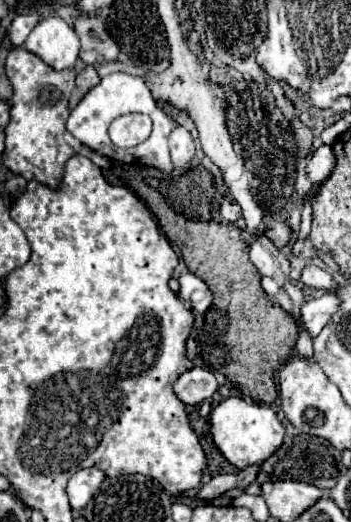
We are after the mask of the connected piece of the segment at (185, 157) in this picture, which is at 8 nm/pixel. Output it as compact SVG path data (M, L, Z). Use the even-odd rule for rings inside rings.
M177 125L169 135L169 149L174 167L183 168L195 157L195 139L183 125Z

